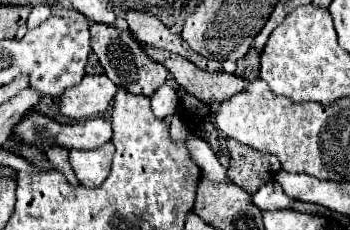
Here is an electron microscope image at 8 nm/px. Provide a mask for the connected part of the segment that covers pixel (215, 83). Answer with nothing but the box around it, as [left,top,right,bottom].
[145,48,249,104]

